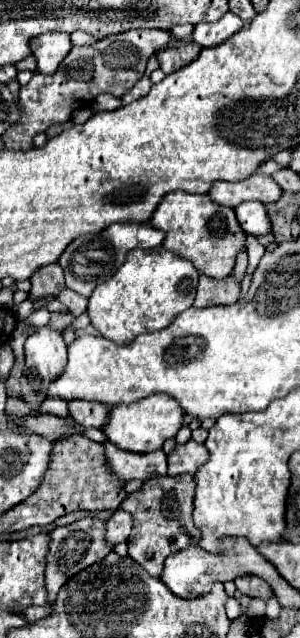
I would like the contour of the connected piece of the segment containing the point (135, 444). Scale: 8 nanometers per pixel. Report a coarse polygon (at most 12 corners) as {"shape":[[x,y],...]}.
{"shape":[[166,394],[110,408],[102,430],[122,450],[154,452],[184,426]]}

